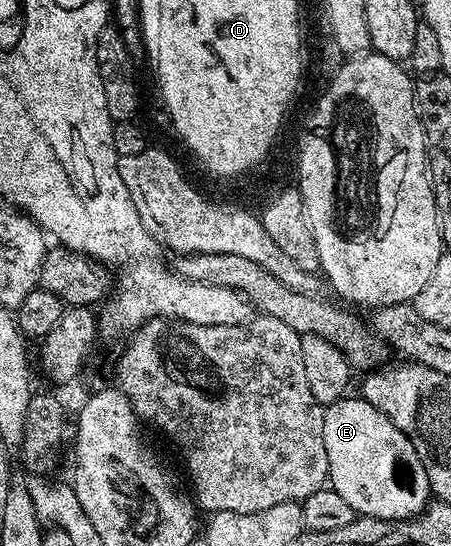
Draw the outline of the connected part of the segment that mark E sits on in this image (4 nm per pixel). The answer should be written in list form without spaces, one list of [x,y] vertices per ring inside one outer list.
[[[347,395],[325,406],[324,451],[328,451],[329,488],[352,503],[355,514],[404,521],[431,504],[424,463],[405,435],[361,395]]]

